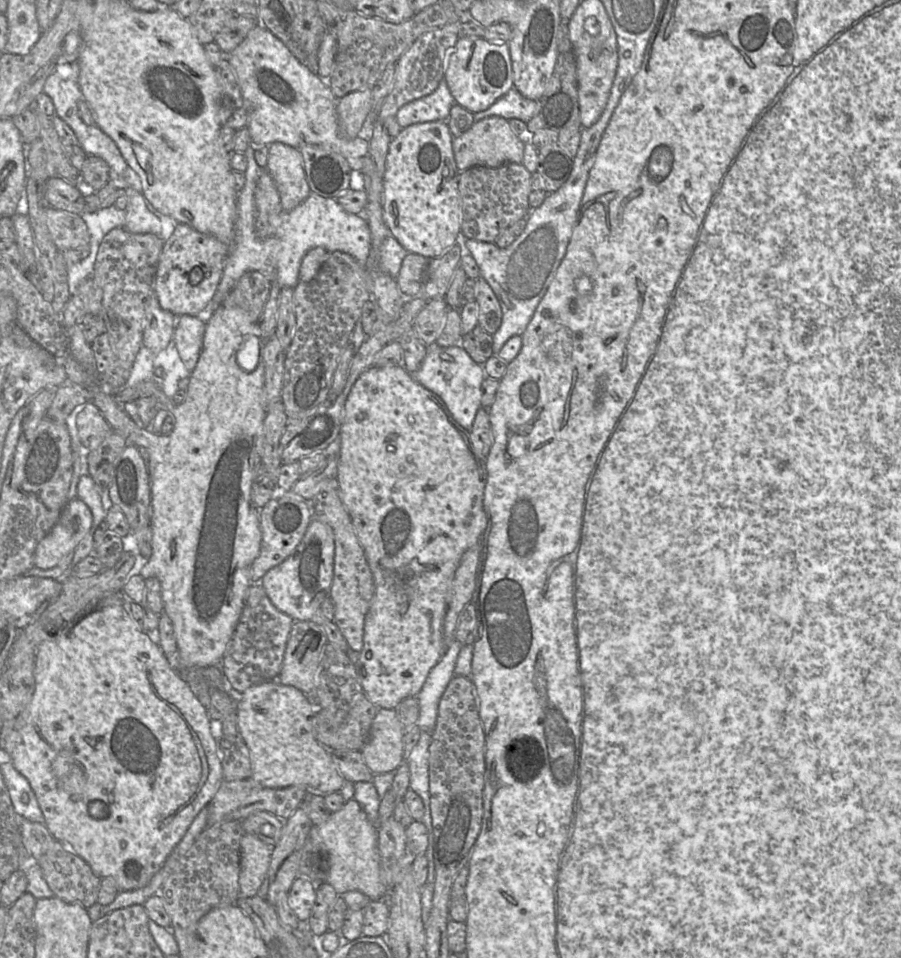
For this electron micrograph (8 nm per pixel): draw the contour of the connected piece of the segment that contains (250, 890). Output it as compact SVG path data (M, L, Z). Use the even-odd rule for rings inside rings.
M245 833L241 840L240 897L257 895L268 870L273 849L257 836Z

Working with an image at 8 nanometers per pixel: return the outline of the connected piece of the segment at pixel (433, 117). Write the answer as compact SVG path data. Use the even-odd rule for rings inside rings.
M443 78L435 91L402 106L395 118L402 128L417 123L447 121L454 103L455 100Z

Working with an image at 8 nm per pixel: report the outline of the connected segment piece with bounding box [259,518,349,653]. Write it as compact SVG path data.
M313 518L293 554L270 569L259 584L279 611L294 621L312 621L320 625L325 630L328 642L347 653L349 646L338 626L321 613L321 604L330 595L334 575L334 554L335 540L332 528Z

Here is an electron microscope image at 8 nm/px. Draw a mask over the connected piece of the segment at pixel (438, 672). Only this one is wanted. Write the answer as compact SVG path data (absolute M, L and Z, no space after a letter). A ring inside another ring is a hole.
M455 640L445 649L417 695L420 707L417 725L422 731L432 733L435 729L439 702L450 680L455 676L456 662L462 646Z

